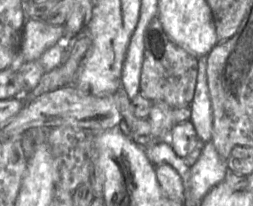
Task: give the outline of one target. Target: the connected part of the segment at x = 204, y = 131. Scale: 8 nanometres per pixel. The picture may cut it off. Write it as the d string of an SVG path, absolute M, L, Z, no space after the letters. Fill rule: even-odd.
M207 56L198 57L198 75L193 100L190 104L190 120L197 137L204 142L212 139L213 113L206 74Z

